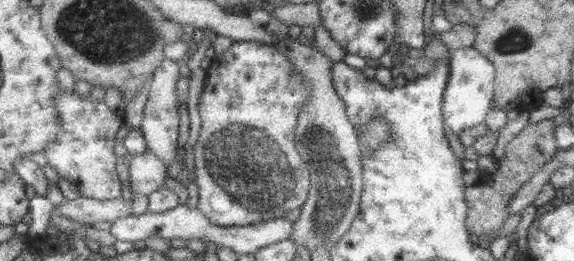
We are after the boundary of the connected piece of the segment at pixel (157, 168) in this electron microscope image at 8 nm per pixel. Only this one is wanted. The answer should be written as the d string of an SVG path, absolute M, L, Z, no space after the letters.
M149 149L143 154L130 156L129 161L131 202L135 196L148 197L165 184L168 164L155 152Z

